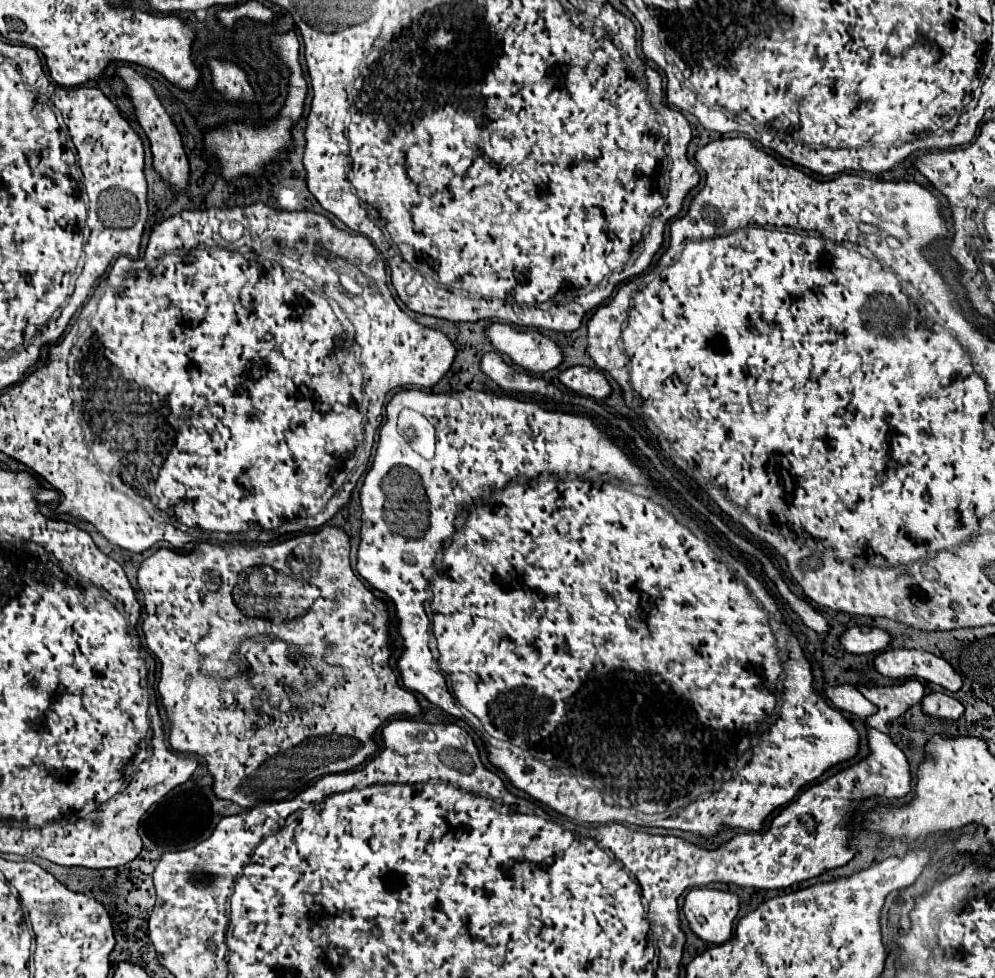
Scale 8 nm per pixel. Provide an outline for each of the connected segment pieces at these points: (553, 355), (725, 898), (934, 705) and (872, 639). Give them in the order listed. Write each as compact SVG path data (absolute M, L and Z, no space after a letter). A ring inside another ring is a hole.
M489 323L485 337L499 353L531 373L551 371L563 361L561 349L539 331L519 331L505 323Z
M709 887L691 889L683 903L683 913L691 931L701 941L713 945L721 945L731 939L737 911L737 895Z
M929 693L921 701L923 711L935 717L945 717L945 719L959 719L959 715L965 711L963 703L945 695L945 693Z
M849 627L839 635L839 643L847 653L863 655L883 651L891 641L891 635L875 627Z

